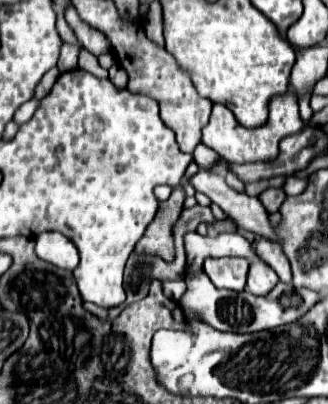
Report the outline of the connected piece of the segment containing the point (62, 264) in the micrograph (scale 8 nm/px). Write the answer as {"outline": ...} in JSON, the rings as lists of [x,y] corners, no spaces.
{"outline":[[[44,232],[36,238],[36,256],[64,270],[74,270],[80,262],[76,246],[60,232]]]}

